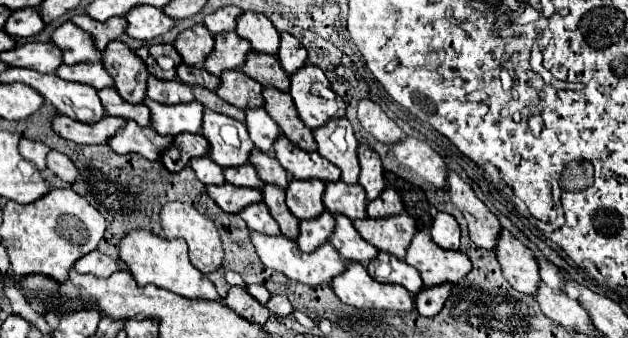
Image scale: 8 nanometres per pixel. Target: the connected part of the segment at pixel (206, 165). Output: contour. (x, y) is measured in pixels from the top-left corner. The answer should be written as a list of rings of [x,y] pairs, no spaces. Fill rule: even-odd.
[[[196,157],[190,161],[190,167],[196,171],[198,179],[204,185],[224,185],[224,169],[220,165],[216,165],[210,157]]]

